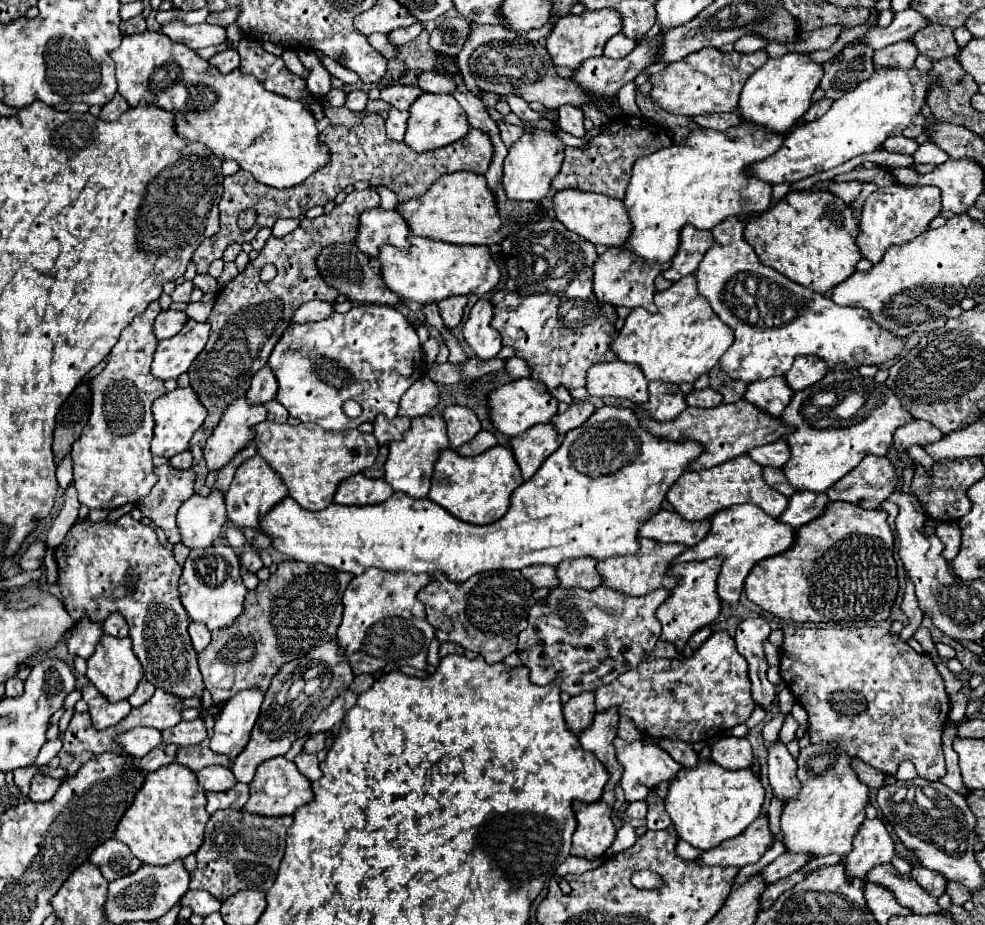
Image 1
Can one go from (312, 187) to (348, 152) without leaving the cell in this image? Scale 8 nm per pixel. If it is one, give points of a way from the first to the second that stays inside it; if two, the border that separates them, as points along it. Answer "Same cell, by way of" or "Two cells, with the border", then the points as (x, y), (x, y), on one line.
Same cell, by way of (333, 174)

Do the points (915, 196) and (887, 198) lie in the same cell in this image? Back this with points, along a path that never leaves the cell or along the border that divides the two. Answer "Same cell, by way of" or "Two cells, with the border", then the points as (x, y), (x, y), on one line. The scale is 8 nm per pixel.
Same cell, by way of (890, 200)

